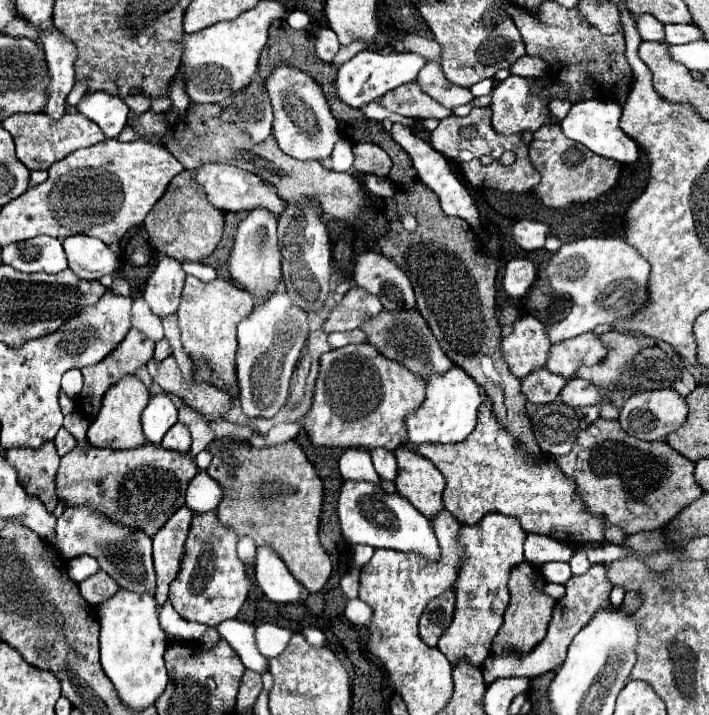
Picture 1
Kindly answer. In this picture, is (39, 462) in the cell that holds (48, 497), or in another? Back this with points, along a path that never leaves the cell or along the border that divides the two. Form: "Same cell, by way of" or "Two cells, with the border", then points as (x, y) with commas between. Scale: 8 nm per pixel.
Same cell, by way of (40, 481)

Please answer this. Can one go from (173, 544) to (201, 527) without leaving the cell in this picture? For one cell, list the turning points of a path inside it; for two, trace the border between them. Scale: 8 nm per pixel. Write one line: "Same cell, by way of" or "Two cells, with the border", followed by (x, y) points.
Two cells, with the border (167, 601), (170, 584), (176, 579), (177, 573), (179, 572), (180, 560), (183, 559), (184, 544), (188, 537), (190, 524), (193, 518), (193, 512)

